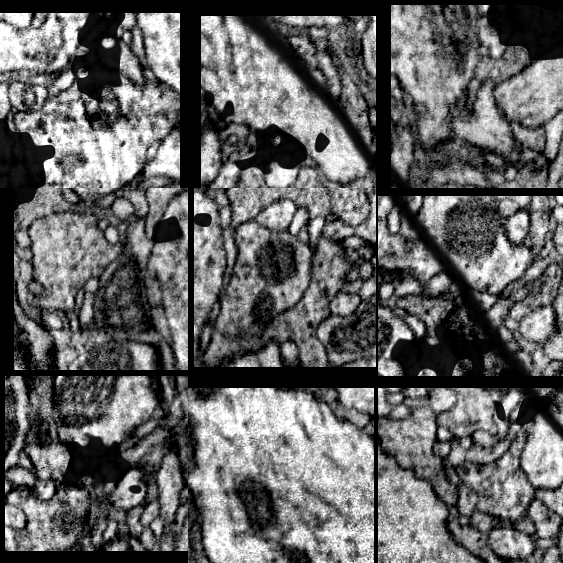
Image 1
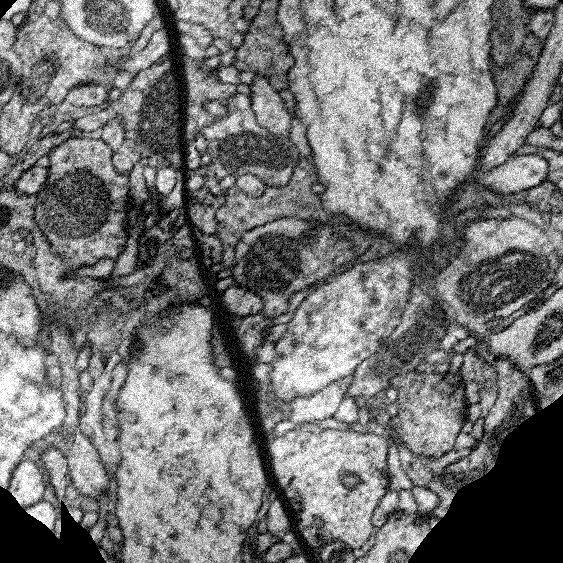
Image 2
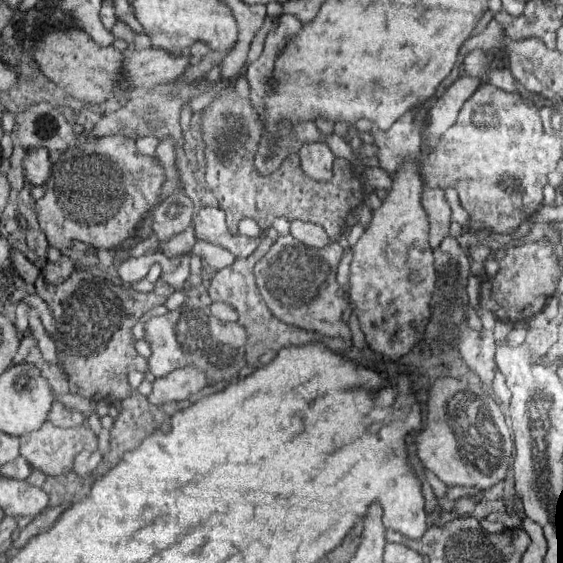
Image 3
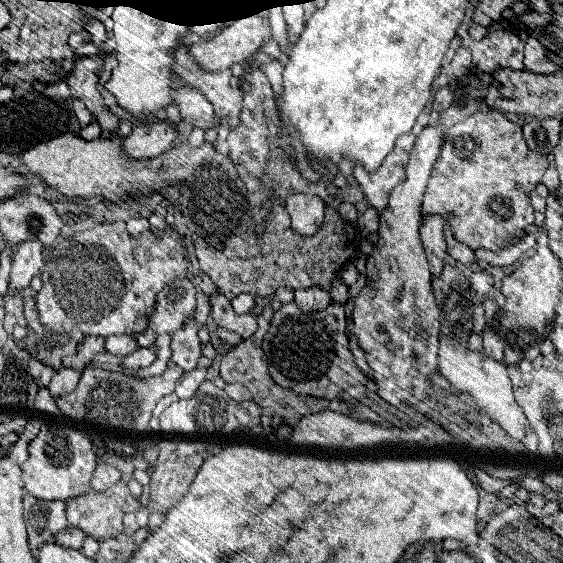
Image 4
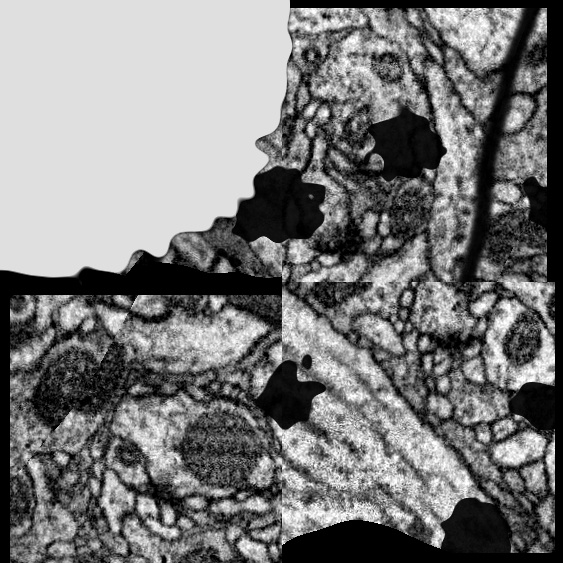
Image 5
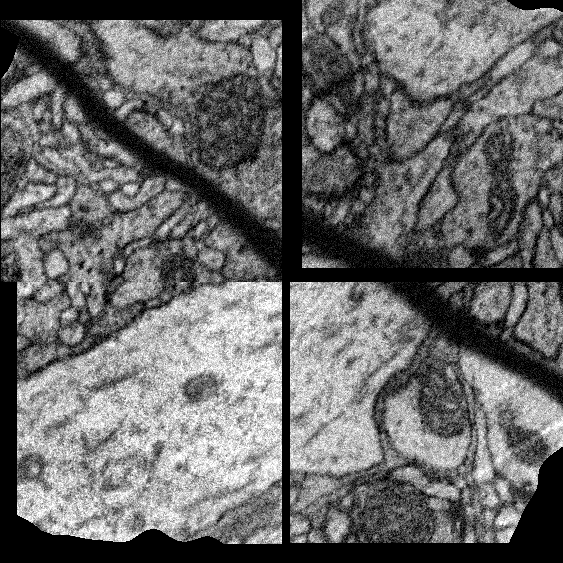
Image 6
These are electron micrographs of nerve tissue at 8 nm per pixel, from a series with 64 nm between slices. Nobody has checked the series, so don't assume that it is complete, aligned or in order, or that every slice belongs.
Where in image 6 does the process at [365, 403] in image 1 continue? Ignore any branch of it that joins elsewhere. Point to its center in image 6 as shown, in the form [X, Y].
[148, 286]

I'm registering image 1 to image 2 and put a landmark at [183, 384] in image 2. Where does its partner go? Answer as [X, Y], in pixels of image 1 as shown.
[307, 99]

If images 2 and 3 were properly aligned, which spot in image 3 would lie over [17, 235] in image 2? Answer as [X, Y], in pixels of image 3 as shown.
[71, 126]

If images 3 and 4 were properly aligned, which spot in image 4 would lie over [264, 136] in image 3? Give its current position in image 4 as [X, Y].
[251, 205]

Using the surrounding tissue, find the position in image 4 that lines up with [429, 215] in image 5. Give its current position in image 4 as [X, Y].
[432, 304]

